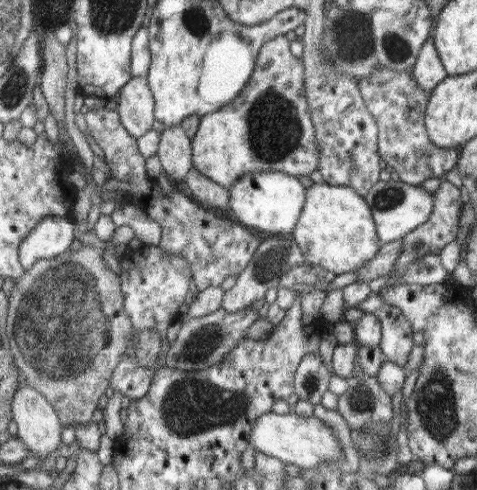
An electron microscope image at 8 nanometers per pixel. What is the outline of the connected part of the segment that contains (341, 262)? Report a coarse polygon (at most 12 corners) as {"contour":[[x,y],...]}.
{"contour":[[351,186],[305,188],[307,264],[355,272],[383,246]]}

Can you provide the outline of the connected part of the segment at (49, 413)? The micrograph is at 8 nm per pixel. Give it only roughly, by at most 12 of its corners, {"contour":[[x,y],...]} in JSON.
{"contour":[[29,384],[11,400],[17,438],[35,456],[57,452],[61,424]]}

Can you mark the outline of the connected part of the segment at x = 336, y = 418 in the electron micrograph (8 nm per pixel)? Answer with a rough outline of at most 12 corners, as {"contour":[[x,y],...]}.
{"contour":[[321,404],[313,416],[333,428],[341,446],[347,470],[357,474],[359,456],[349,438],[349,426],[335,410]]}

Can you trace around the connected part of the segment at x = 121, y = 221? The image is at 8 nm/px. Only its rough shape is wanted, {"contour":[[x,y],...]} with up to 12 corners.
{"contour":[[117,204],[111,222],[133,228],[143,246],[161,244],[161,226],[135,210]]}

